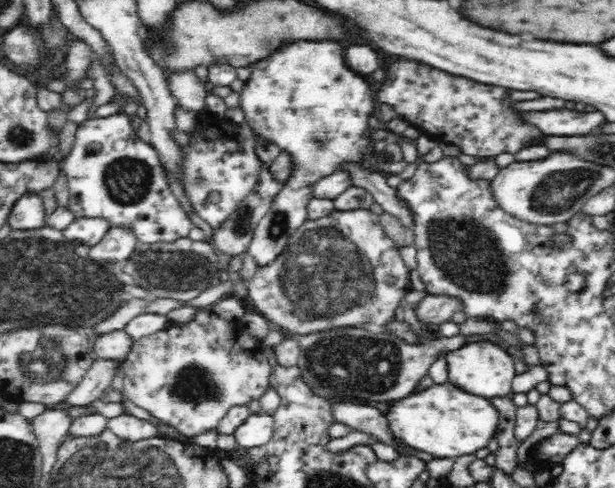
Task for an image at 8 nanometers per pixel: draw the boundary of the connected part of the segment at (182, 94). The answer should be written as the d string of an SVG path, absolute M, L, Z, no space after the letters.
M173 70L167 76L171 95L183 111L202 111L207 97L204 83L193 70Z

